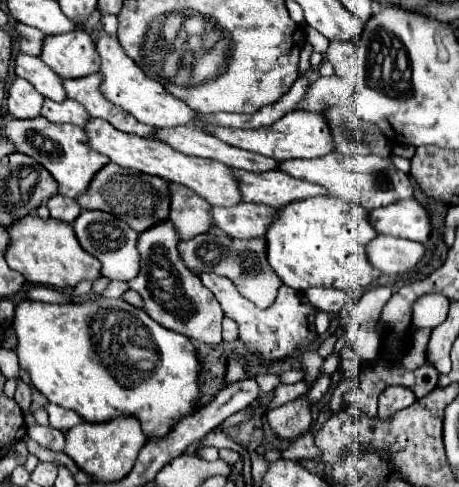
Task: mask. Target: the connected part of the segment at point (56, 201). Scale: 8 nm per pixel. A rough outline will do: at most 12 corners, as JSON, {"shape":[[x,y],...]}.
{"shape":[[53,195],[47,201],[53,219],[73,223],[81,213],[75,199]]}

